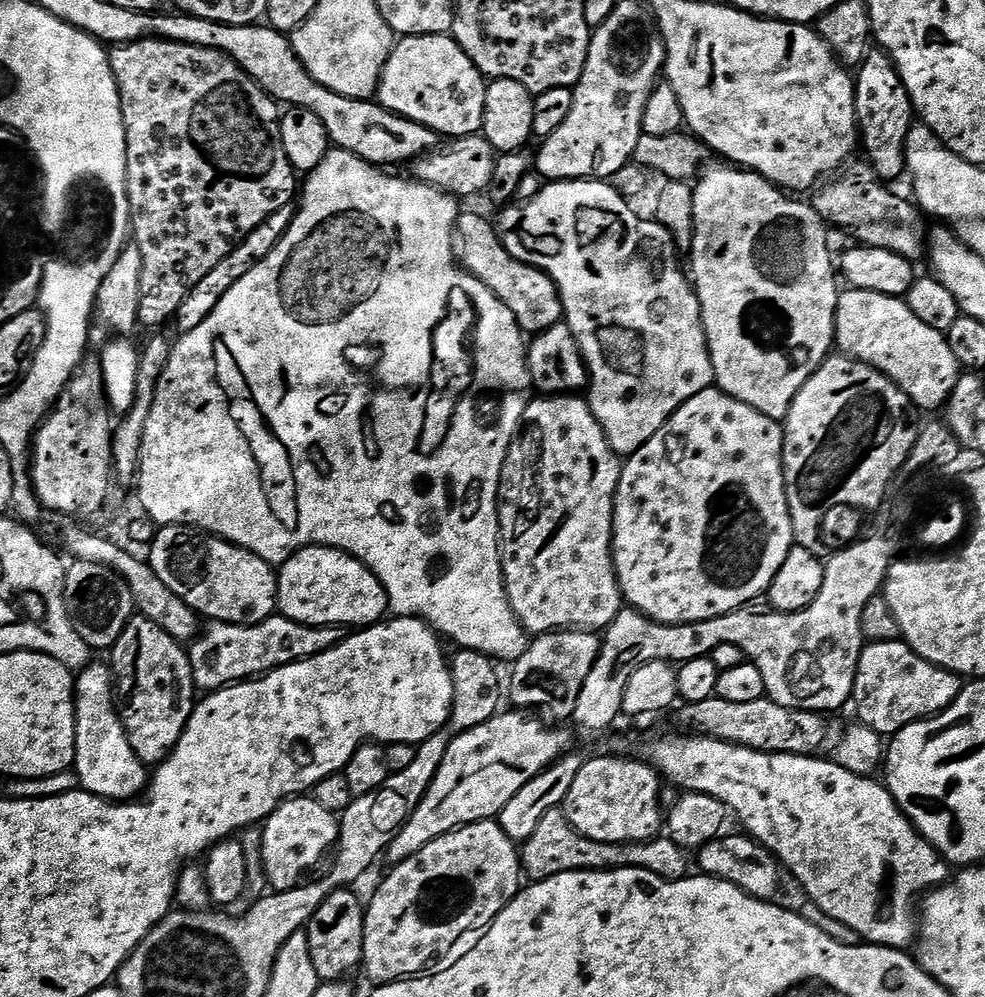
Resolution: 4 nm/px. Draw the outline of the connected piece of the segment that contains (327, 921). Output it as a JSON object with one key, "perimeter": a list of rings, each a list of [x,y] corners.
{"perimeter":[[[355,891],[332,892],[318,906],[306,925],[310,942],[310,958],[314,958],[314,970],[318,970],[321,981],[343,980],[364,963],[364,913],[365,901],[355,896]]]}

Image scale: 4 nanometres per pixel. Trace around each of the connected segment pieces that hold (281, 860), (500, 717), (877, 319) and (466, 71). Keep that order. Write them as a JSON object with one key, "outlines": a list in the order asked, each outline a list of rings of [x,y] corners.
{"outlines":[[[[307,795],[285,800],[271,812],[262,825],[264,829],[264,845],[262,846],[262,858],[264,859],[265,873],[271,887],[277,892],[288,892],[291,888],[301,887],[304,875],[323,858],[337,847],[340,838],[340,822],[337,813],[325,810],[318,806],[318,802]]],[[[507,710],[501,711],[495,716],[491,716],[486,722],[482,722],[478,726],[474,726],[469,732],[461,732],[453,735],[450,746],[446,750],[446,758],[442,758],[442,766],[438,766],[438,774],[434,778],[432,785],[428,787],[428,793],[422,798],[422,802],[412,812],[412,817],[404,823],[404,827],[392,837],[391,844],[388,845],[386,853],[387,859],[392,859],[393,865],[401,864],[406,858],[410,858],[418,850],[422,850],[422,846],[426,846],[430,842],[434,842],[440,836],[444,836],[447,832],[455,832],[458,828],[464,828],[467,824],[477,824],[480,820],[490,820],[499,817],[500,812],[510,802],[510,798],[514,798],[514,794],[518,794],[518,790],[522,790],[522,786],[526,786],[526,782],[530,782],[534,778],[538,778],[538,774],[542,774],[546,769],[551,768],[561,756],[569,751],[568,748],[572,744],[572,736],[564,729],[564,726],[556,726],[560,728],[547,728],[540,720],[535,720],[535,715],[529,714],[524,710]]],[[[854,287],[841,291],[836,307],[835,343],[843,355],[866,362],[891,378],[920,410],[943,409],[962,374],[947,335],[934,330],[934,326],[926,326],[910,310],[907,299],[898,296]]],[[[451,35],[406,36],[393,43],[375,99],[386,111],[428,127],[437,137],[459,138],[483,129],[487,89],[486,77]]]]}

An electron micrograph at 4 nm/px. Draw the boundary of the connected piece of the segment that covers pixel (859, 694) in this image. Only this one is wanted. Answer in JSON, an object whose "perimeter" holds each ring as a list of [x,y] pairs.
{"perimeter":[[[903,639],[878,642],[877,644],[868,642],[860,651],[858,658],[858,670],[852,687],[851,703],[856,704],[855,719],[859,723],[874,730],[879,736],[891,738],[904,729],[907,724],[913,724],[916,720],[945,712],[958,698],[961,687],[961,677],[922,658],[910,645],[904,643]]]}

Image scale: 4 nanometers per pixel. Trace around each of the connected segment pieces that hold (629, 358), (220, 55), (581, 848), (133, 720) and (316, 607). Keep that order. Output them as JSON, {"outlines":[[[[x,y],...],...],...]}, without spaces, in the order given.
{"outlines":[[[[557,180],[543,185],[541,192],[536,192],[525,204],[519,202],[505,207],[498,220],[498,235],[500,243],[514,258],[542,270],[556,284],[560,292],[560,301],[564,307],[563,319],[568,329],[574,334],[574,338],[580,347],[580,353],[584,355],[584,364],[588,367],[590,383],[586,389],[586,399],[594,418],[602,426],[610,446],[616,451],[617,456],[627,458],[633,456],[658,430],[680,409],[694,394],[713,387],[712,356],[708,352],[708,339],[704,333],[704,319],[700,313],[700,299],[696,297],[693,281],[680,269],[680,260],[676,241],[673,240],[661,224],[655,219],[640,220],[640,216],[631,208],[629,201],[612,185],[602,180]]],[[[149,38],[113,47],[108,61],[118,86],[122,122],[126,130],[128,201],[132,207],[131,235],[134,237],[135,248],[142,254],[142,282],[140,283],[140,305],[138,306],[139,323],[141,325],[164,324],[167,320],[169,323],[182,306],[182,302],[190,294],[190,290],[194,290],[194,286],[198,286],[198,282],[202,282],[202,278],[206,278],[206,274],[210,274],[210,270],[214,270],[214,266],[218,266],[218,262],[222,258],[229,256],[255,228],[262,226],[262,222],[266,222],[266,218],[270,218],[270,214],[289,207],[295,196],[297,199],[298,184],[296,188],[296,179],[298,179],[298,173],[292,167],[290,158],[286,158],[286,150],[282,146],[281,105],[272,97],[267,96],[225,52],[219,52],[206,46]]],[[[563,807],[551,808],[538,822],[534,834],[522,844],[522,872],[529,881],[554,878],[563,872],[606,872],[609,868],[641,868],[658,874],[663,880],[682,880],[689,875],[689,853],[667,835],[637,844],[607,844],[586,838],[569,822]]],[[[136,614],[126,626],[126,630],[122,630],[118,642],[110,649],[110,656],[110,667],[115,677],[115,687],[118,689],[118,711],[123,717],[130,746],[143,764],[159,766],[171,756],[198,703],[198,689],[192,677],[192,667],[185,645],[170,638],[170,634],[162,630],[162,626],[154,626],[154,622]]],[[[319,546],[300,548],[285,564],[279,565],[276,578],[276,602],[283,616],[299,624],[311,624],[314,628],[349,626],[348,624],[371,626],[383,621],[389,611],[388,595],[382,582],[361,560],[355,560],[347,552],[339,552],[336,548]]]]}

